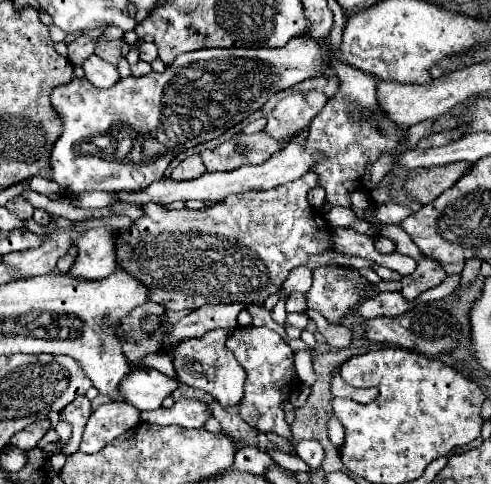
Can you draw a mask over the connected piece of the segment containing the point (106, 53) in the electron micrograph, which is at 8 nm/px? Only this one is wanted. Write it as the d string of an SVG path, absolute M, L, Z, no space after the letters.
M115 40L115 42L99 42L97 48L95 48L95 54L101 56L105 62L111 62L111 64L117 64L119 62L119 54L121 54L121 44L123 40Z

